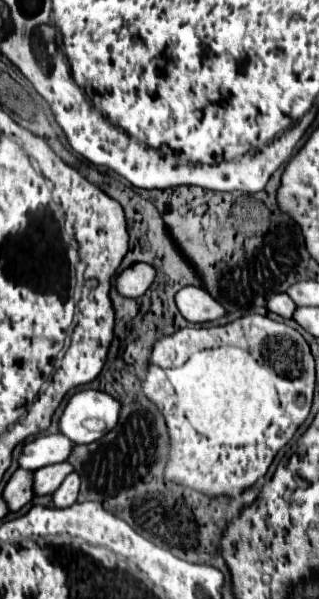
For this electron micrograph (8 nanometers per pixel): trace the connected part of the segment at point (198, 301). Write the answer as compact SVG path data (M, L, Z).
M184 287L176 293L176 307L182 317L190 323L206 323L222 317L226 311L224 307L210 297L208 291L202 287Z

